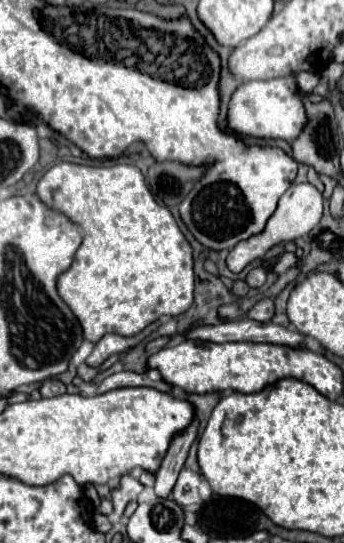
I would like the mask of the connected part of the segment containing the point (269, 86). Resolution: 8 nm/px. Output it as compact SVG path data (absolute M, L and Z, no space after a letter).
M293 77L245 81L231 95L227 109L227 129L241 137L293 141L301 133L305 123L307 117L303 109L303 93Z

